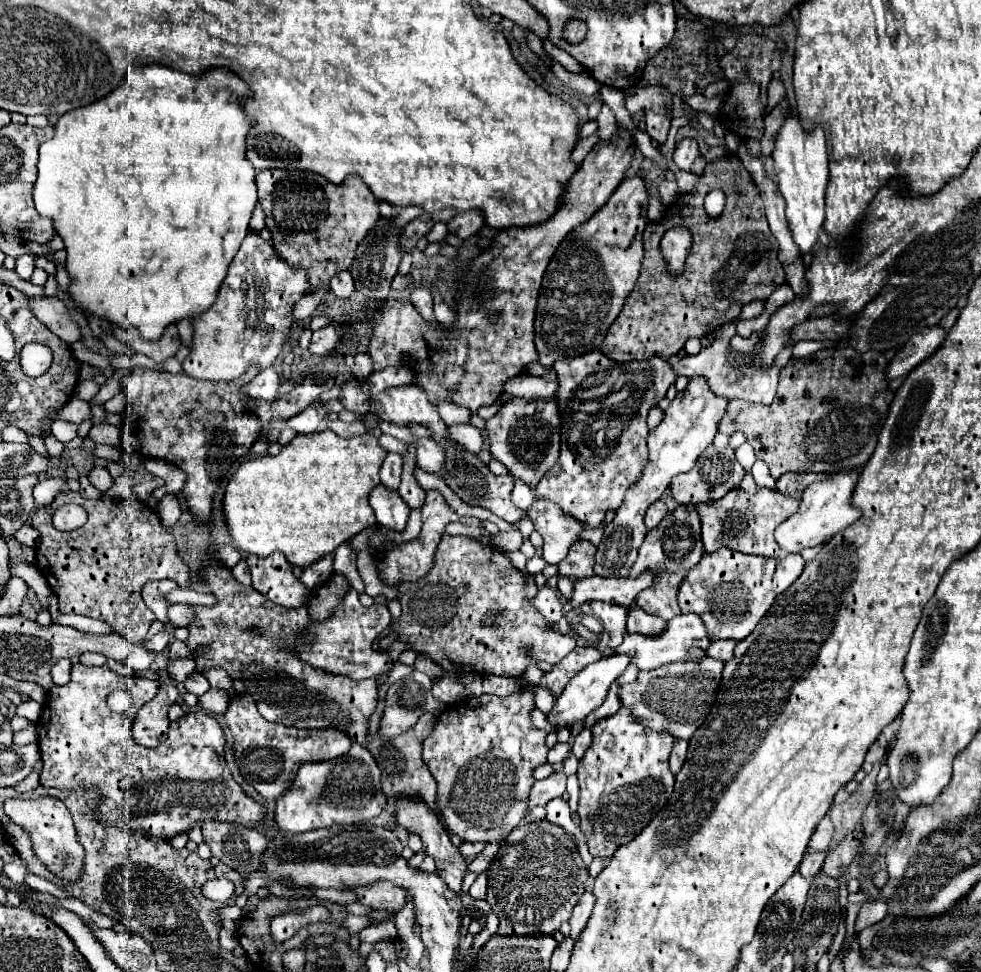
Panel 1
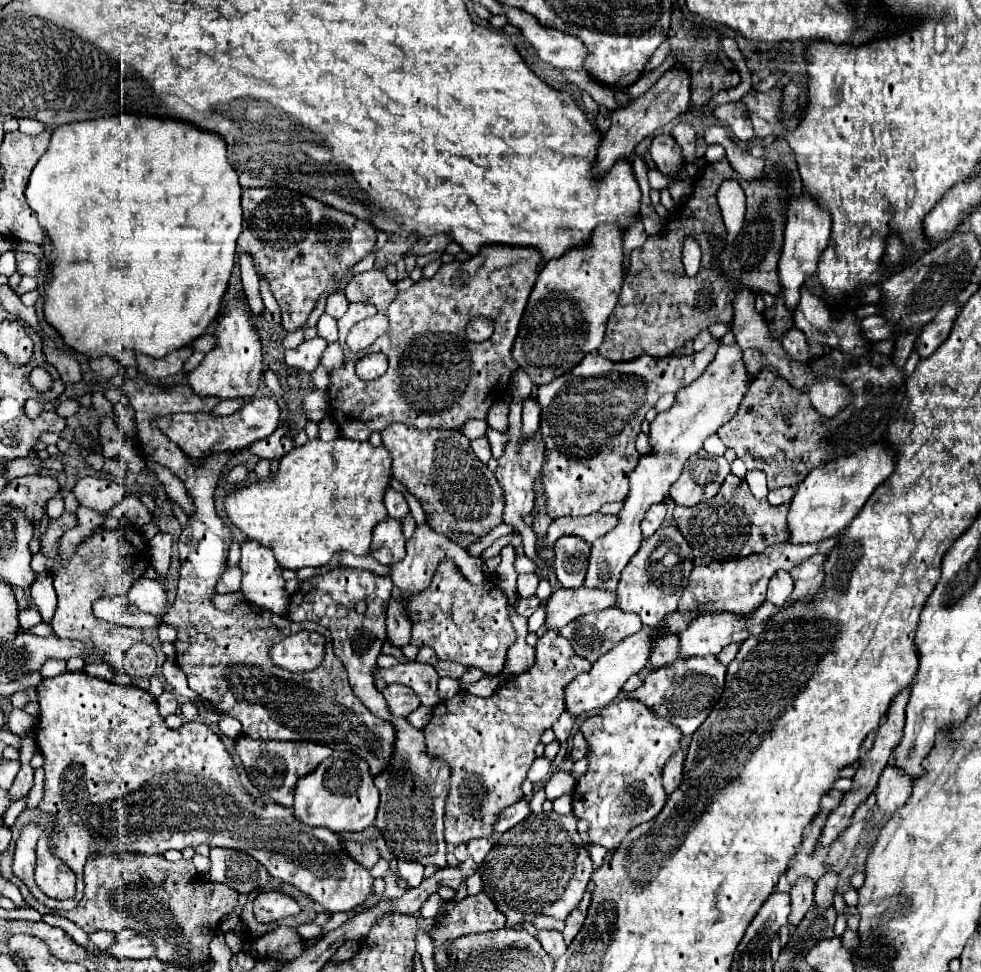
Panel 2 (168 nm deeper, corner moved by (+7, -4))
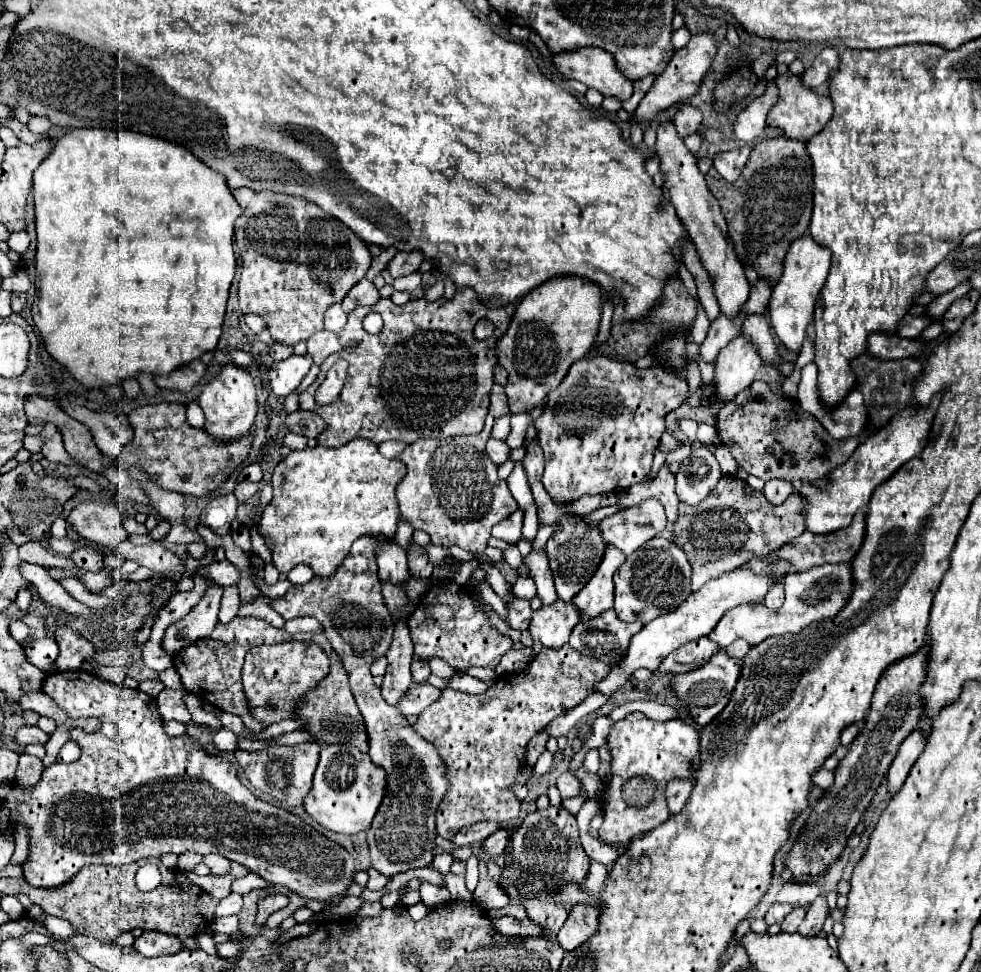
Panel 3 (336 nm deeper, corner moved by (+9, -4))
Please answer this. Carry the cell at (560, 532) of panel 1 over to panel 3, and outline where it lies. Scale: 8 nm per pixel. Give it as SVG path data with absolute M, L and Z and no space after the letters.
M646 499L630 509L606 517L598 527L610 545L624 551L624 555L630 555L666 527L666 515L658 499Z

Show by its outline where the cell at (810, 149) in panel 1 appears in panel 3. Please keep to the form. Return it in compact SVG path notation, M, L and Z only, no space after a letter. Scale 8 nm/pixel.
M800 237L792 243L786 259L784 259L784 273L778 279L778 285L772 291L772 299L768 305L770 313L770 325L774 327L776 337L782 341L782 345L792 351L800 353L808 325L814 321L814 307L816 299L826 283L830 271L830 251L814 243L812 237Z

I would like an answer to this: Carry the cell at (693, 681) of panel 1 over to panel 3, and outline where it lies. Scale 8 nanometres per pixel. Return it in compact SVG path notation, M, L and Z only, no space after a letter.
M720 651L718 655L714 655L706 665L684 673L684 675L676 675L672 677L670 685L676 691L676 697L682 701L682 705L688 709L688 713L692 715L694 723L704 727L708 725L712 719L716 719L716 715L720 715L720 711L728 705L728 699L736 687L736 679L740 675L740 663L742 659L734 659L728 657L724 651Z

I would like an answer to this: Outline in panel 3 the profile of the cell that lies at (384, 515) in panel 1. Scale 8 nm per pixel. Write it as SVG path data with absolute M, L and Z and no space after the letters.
M388 541L378 549L378 577L396 587L404 585L404 579L408 579L406 553L394 541Z

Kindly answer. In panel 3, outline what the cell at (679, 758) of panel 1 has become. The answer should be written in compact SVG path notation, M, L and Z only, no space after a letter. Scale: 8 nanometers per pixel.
M674 779L668 783L666 787L666 799L668 799L668 807L670 813L680 813L682 807L686 805L690 793L692 793L692 781L684 781L684 779Z

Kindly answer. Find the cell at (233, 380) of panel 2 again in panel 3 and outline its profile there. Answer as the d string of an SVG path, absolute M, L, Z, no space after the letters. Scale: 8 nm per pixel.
M234 365L224 367L222 373L216 375L216 379L208 387L204 387L200 395L200 407L206 417L202 429L208 435L212 435L212 439L234 441L248 435L254 429L254 417L256 417L256 387L252 377L242 367Z

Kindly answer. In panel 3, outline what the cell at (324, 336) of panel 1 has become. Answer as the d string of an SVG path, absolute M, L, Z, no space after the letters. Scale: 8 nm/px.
M290 355L284 361L276 361L268 373L274 395L286 397L288 393L292 393L302 383L302 379L310 367L312 367L310 355L302 355L302 357Z

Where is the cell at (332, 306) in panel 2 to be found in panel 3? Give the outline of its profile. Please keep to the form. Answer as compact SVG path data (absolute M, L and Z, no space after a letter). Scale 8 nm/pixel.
M332 305L328 311L326 311L326 317L324 317L324 327L332 333L338 333L346 323L346 313L342 311L340 305Z

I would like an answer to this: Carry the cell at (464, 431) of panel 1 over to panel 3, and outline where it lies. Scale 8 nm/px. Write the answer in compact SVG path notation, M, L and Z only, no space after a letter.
M490 439L488 445L486 445L486 453L488 453L488 457L490 457L496 465L502 465L502 463L508 461L508 457L510 457L510 447L508 447L504 441Z

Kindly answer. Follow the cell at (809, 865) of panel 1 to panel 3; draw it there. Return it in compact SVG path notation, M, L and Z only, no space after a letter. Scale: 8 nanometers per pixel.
M802 907L792 909L792 913L782 921L780 931L782 931L782 933L796 933L796 929L798 929L798 925L802 923L804 915L806 915L806 909L802 909Z

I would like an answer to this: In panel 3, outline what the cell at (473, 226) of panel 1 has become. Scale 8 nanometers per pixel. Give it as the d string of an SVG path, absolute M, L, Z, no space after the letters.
M400 251L394 255L394 259L388 263L388 271L390 275L396 279L396 277L402 277L402 275L410 275L414 271L418 271L422 263L422 253L420 251L412 251L412 253L406 253L406 251Z

